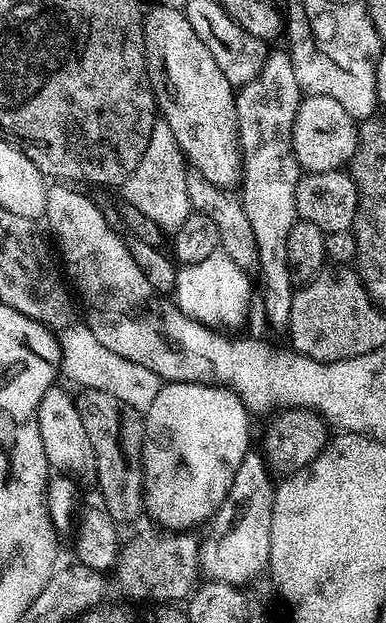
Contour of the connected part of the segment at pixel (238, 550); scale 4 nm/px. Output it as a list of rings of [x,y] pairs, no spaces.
[[[247,452],[232,480],[232,488],[228,488],[228,496],[224,496],[224,504],[220,504],[208,523],[210,531],[201,535],[198,565],[203,579],[240,587],[243,579],[254,574],[267,560],[276,489],[275,483],[270,483],[270,478],[272,474],[265,461]]]

